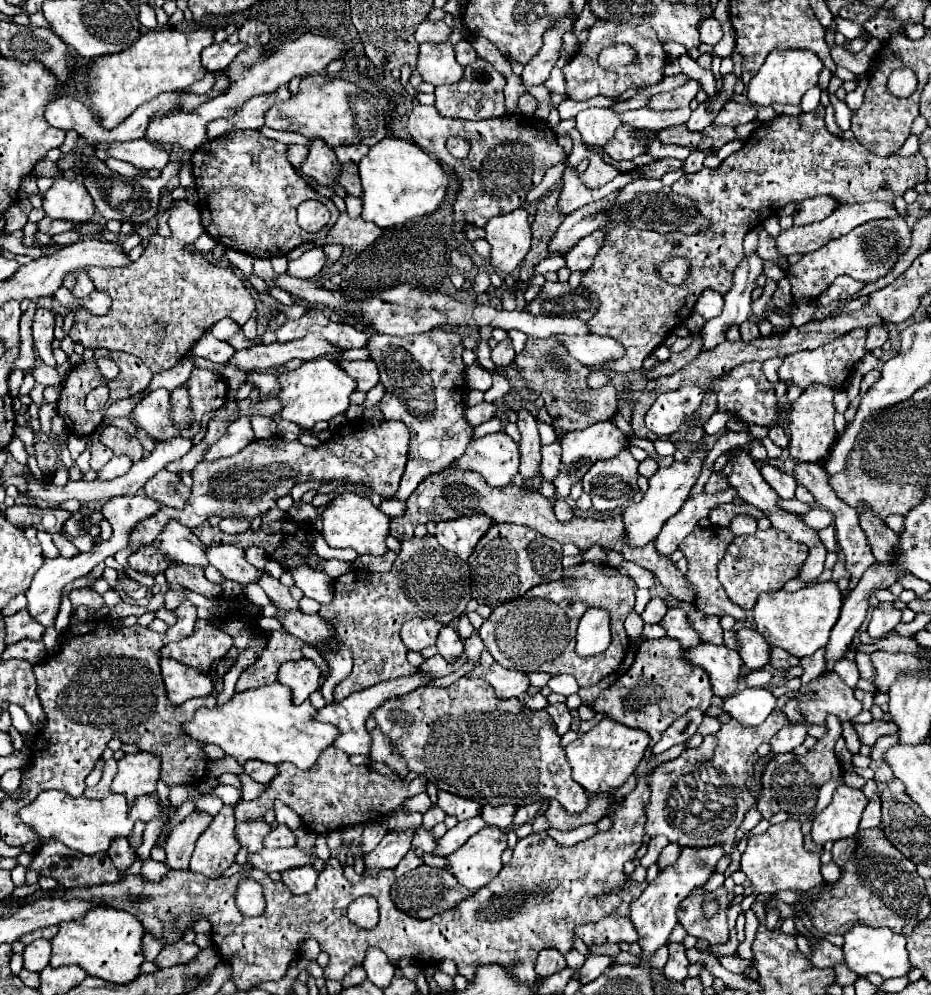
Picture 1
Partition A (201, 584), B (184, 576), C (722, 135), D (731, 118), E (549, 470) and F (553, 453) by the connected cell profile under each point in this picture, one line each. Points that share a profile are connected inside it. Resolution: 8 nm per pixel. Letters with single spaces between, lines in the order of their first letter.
A B
C
D
E F

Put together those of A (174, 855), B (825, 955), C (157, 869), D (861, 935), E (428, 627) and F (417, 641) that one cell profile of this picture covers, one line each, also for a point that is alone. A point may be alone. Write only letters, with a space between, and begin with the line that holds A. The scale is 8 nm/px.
A
B
C
D
E F

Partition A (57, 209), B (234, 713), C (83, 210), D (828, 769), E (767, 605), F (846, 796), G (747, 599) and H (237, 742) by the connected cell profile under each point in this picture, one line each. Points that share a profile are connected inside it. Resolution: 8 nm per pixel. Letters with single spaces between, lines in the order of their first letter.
A C
B H
D
E
F
G

